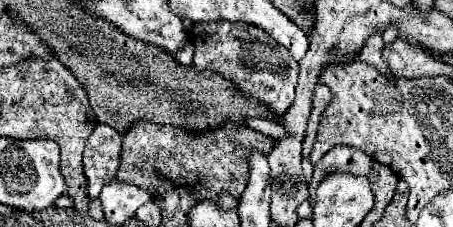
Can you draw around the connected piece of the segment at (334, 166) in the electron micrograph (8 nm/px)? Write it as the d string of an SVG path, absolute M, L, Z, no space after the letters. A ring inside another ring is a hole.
M339 145L333 147L313 169L313 177L309 189L315 191L317 185L331 173L349 173L349 175L369 175L371 171L371 157L355 147Z

